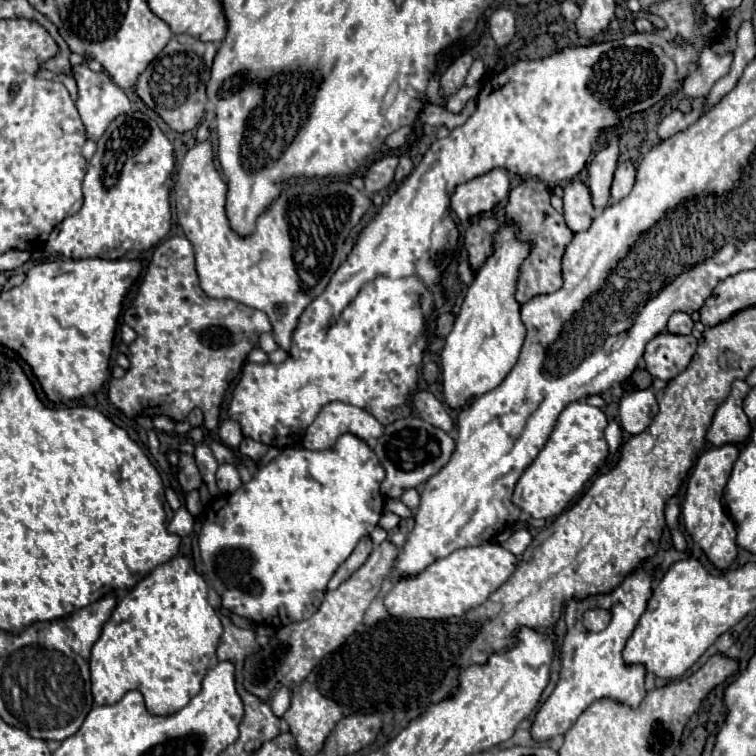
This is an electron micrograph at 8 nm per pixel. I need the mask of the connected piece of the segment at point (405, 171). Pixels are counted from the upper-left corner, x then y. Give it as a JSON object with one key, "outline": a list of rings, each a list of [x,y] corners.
{"outline":[[[405,154],[405,156],[401,156],[401,162],[399,162],[399,168],[397,168],[397,174],[395,174],[395,180],[397,182],[401,182],[403,178],[407,178],[409,174],[411,174],[411,170],[413,170],[413,160]]]}

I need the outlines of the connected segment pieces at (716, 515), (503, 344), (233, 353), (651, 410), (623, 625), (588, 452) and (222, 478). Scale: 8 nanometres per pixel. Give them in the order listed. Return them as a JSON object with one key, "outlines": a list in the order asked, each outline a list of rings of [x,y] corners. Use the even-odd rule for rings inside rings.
{"outlines":[[[[725,444],[719,448],[711,448],[705,454],[699,456],[693,474],[689,476],[689,484],[687,484],[687,494],[683,500],[683,522],[685,522],[685,530],[689,532],[689,536],[693,538],[693,542],[705,552],[705,556],[709,558],[709,562],[719,570],[725,572],[731,562],[737,556],[737,544],[735,544],[735,526],[731,522],[731,518],[725,514],[725,508],[721,504],[723,498],[723,488],[731,476],[731,468],[735,464],[739,456],[737,446],[733,444]]],[[[501,222],[497,232],[493,234],[493,254],[483,262],[481,268],[477,268],[475,278],[471,286],[467,288],[467,296],[463,300],[461,312],[455,318],[453,330],[449,332],[445,346],[441,350],[441,374],[443,374],[443,396],[445,402],[451,408],[463,406],[469,398],[481,396],[483,392],[489,392],[491,388],[497,388],[503,382],[503,376],[511,372],[519,358],[519,350],[525,340],[525,324],[521,322],[521,304],[515,298],[517,292],[517,278],[519,278],[519,266],[525,262],[529,252],[533,250],[531,242],[525,242],[519,238],[519,226],[515,222]]],[[[171,236],[155,248],[151,262],[147,264],[147,272],[139,284],[137,296],[123,312],[123,320],[137,332],[137,338],[129,344],[129,370],[123,378],[109,380],[107,394],[111,404],[119,408],[127,418],[155,418],[163,414],[173,422],[183,422],[193,408],[201,408],[205,414],[207,430],[217,428],[223,396],[229,384],[239,376],[247,354],[257,346],[259,334],[271,332],[271,322],[267,316],[263,316],[263,312],[247,308],[235,300],[209,298],[201,290],[193,262],[193,246],[185,236]]],[[[637,390],[629,396],[625,396],[619,404],[619,420],[625,432],[629,434],[641,434],[653,420],[653,416],[659,412],[657,400],[653,390]]],[[[633,572],[629,574],[621,586],[617,586],[611,594],[605,596],[589,596],[585,600],[571,600],[565,610],[565,624],[567,634],[561,644],[561,672],[559,682],[553,690],[553,694],[547,698],[547,702],[539,708],[535,714],[531,736],[535,742],[547,742],[555,738],[557,734],[565,734],[577,716],[587,710],[595,700],[609,698],[619,704],[625,704],[629,708],[637,708],[641,700],[645,698],[645,668],[631,666],[627,668],[621,658],[623,644],[627,642],[627,636],[635,630],[635,624],[639,622],[639,616],[643,614],[643,608],[647,608],[647,600],[651,598],[651,574],[649,572]],[[591,608],[603,608],[611,612],[611,622],[603,632],[589,632],[581,624],[583,612]]],[[[583,400],[569,404],[561,412],[545,448],[519,478],[513,492],[513,504],[531,518],[559,516],[567,508],[567,504],[583,490],[583,486],[597,474],[605,458],[609,456],[605,426],[607,418],[599,408],[589,406]]],[[[221,464],[219,470],[217,470],[217,486],[223,494],[231,494],[235,492],[235,488],[239,488],[241,484],[241,478],[235,470],[233,464]]]]}

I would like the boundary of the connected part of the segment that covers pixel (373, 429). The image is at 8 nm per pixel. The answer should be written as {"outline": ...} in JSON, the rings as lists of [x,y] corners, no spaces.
{"outline":[[[331,402],[323,406],[315,422],[307,428],[303,446],[307,450],[327,450],[337,442],[341,434],[353,434],[369,442],[377,440],[383,434],[383,426],[363,408],[343,402]]]}

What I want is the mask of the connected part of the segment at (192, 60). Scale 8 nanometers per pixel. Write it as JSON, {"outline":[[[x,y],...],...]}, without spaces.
{"outline":[[[173,38],[163,48],[163,52],[149,64],[149,68],[139,76],[139,82],[137,82],[139,98],[151,110],[155,110],[167,122],[169,128],[177,132],[187,132],[197,128],[207,104],[205,86],[209,82],[215,52],[217,48],[211,42],[197,40],[193,44],[181,44]]]}

